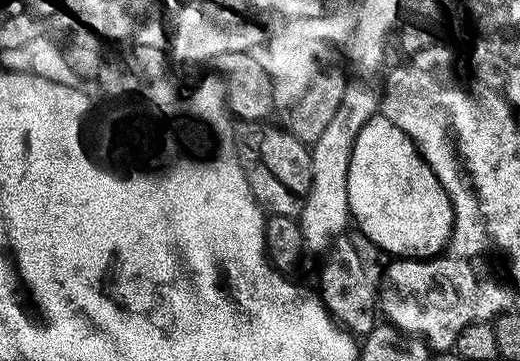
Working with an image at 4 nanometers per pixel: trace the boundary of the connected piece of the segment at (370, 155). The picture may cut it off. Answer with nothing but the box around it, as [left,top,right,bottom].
[353,121,452,264]

